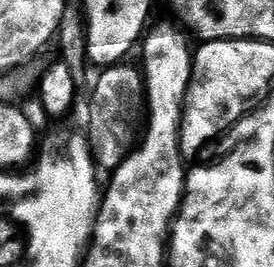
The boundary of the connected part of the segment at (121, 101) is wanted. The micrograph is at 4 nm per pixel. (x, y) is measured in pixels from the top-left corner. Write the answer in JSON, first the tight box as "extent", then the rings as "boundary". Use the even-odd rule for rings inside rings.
{"extent":[86,63,146,173],"boundary":[[[130,63],[113,64],[101,75],[92,97],[93,116],[86,138],[97,168],[101,172],[113,173],[128,155],[128,143],[134,135],[131,117],[135,115],[138,103],[140,101],[141,104],[146,92],[141,70],[137,66],[130,66]]]}

